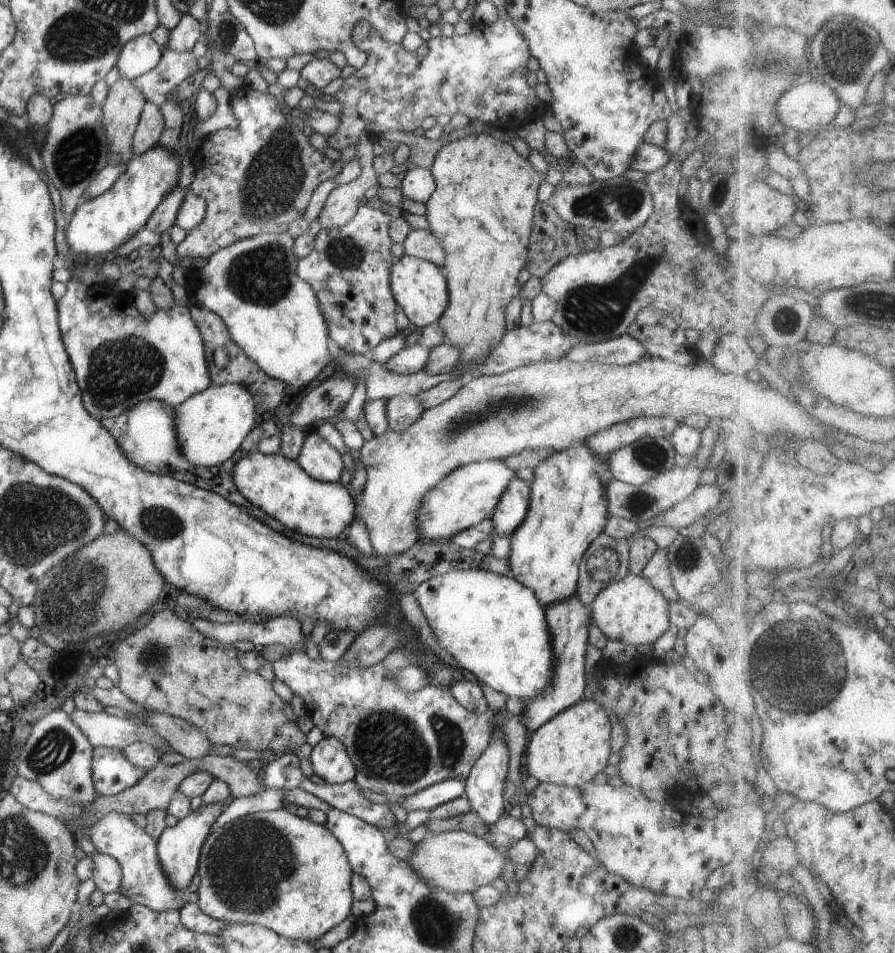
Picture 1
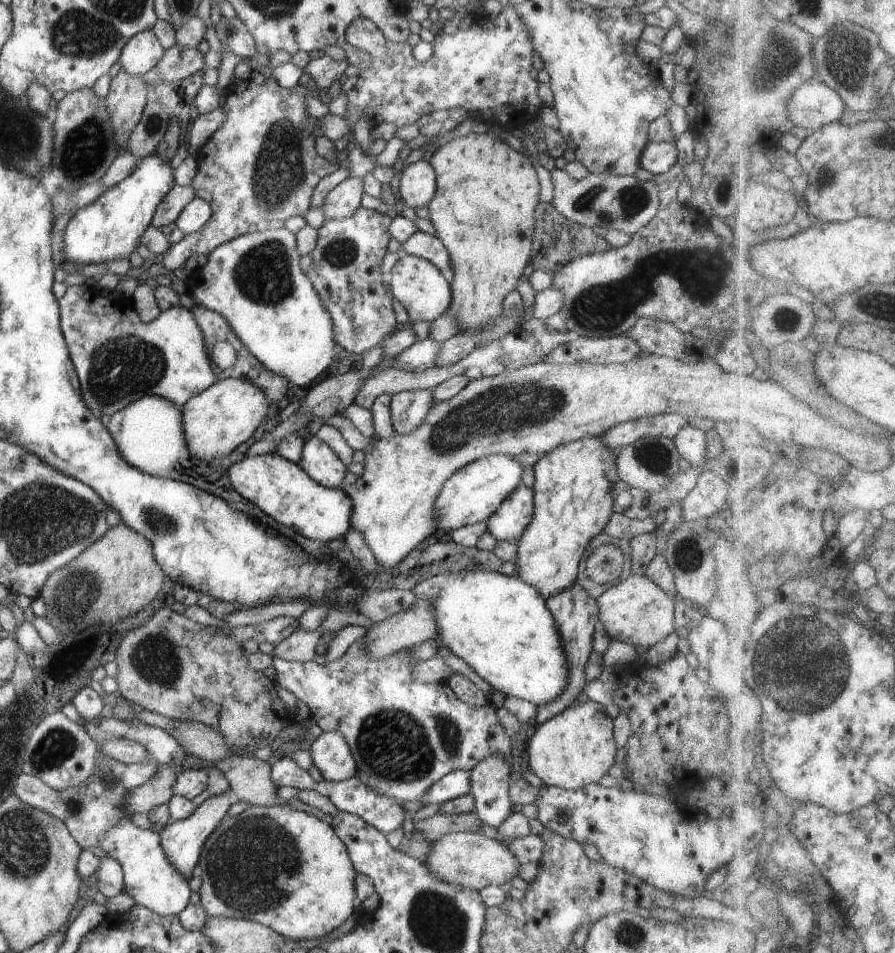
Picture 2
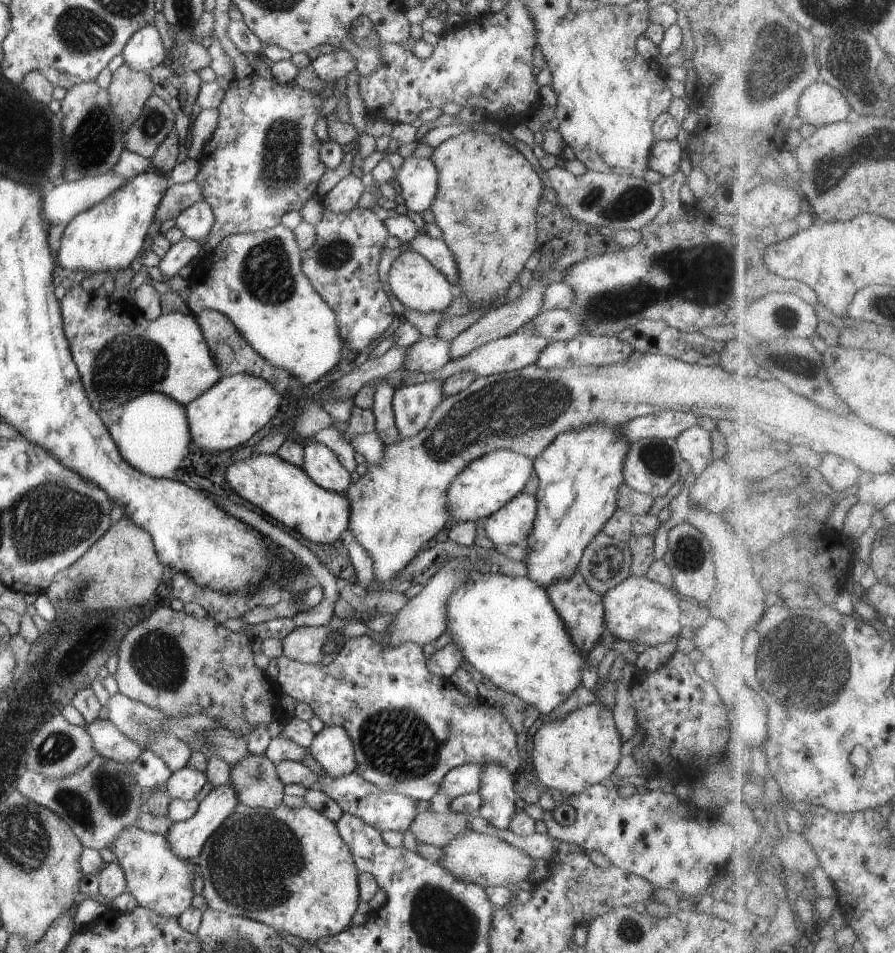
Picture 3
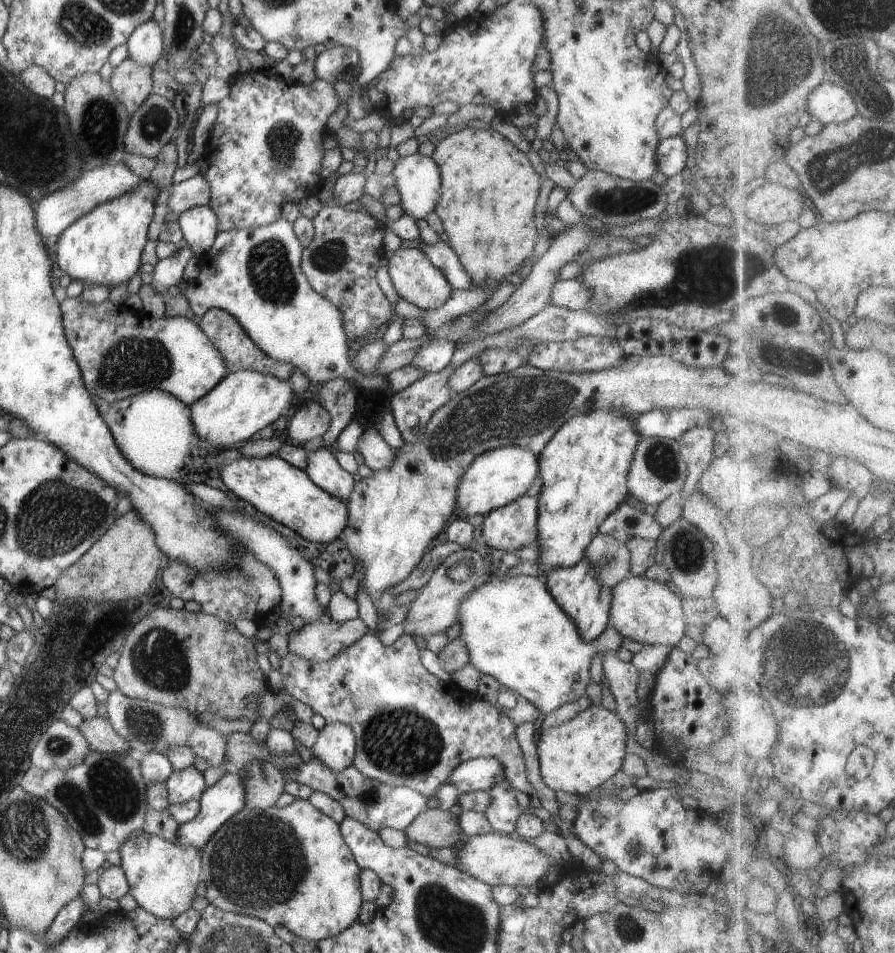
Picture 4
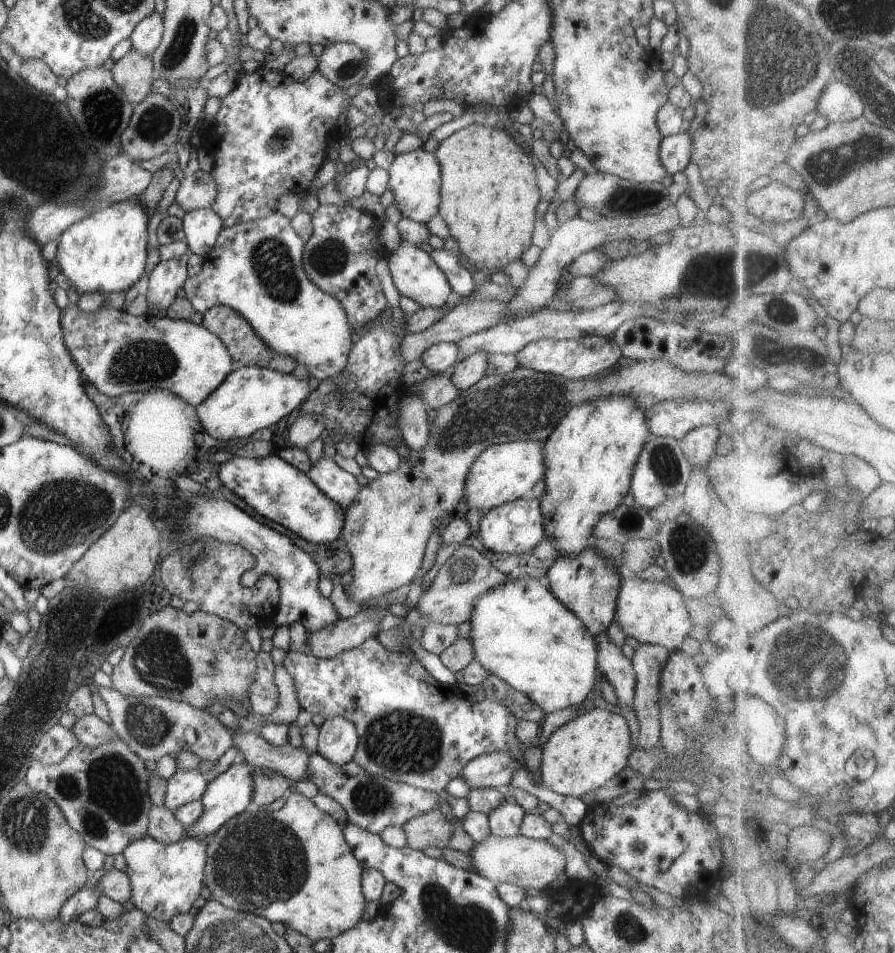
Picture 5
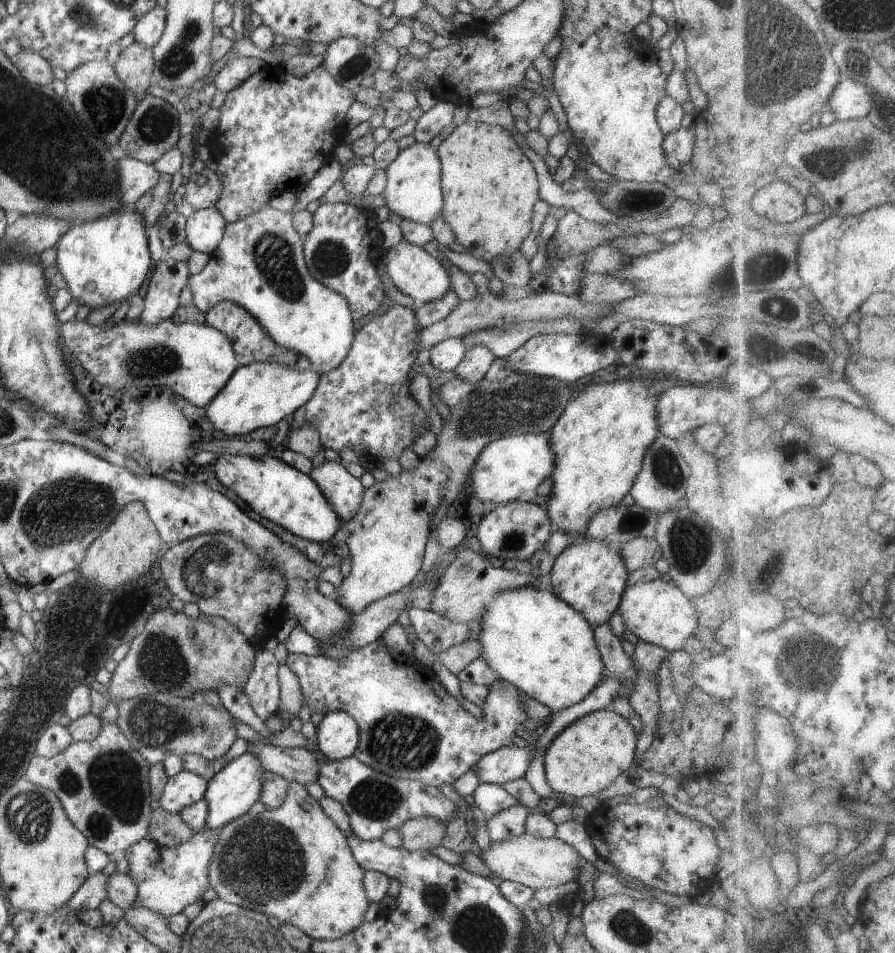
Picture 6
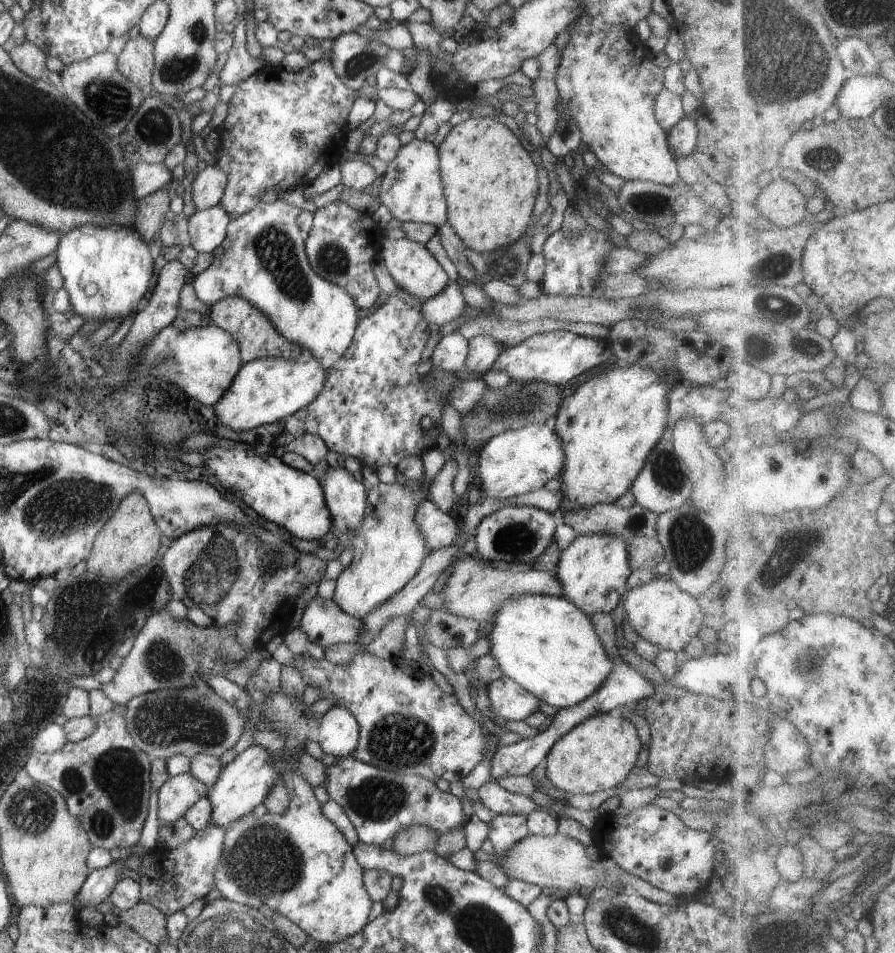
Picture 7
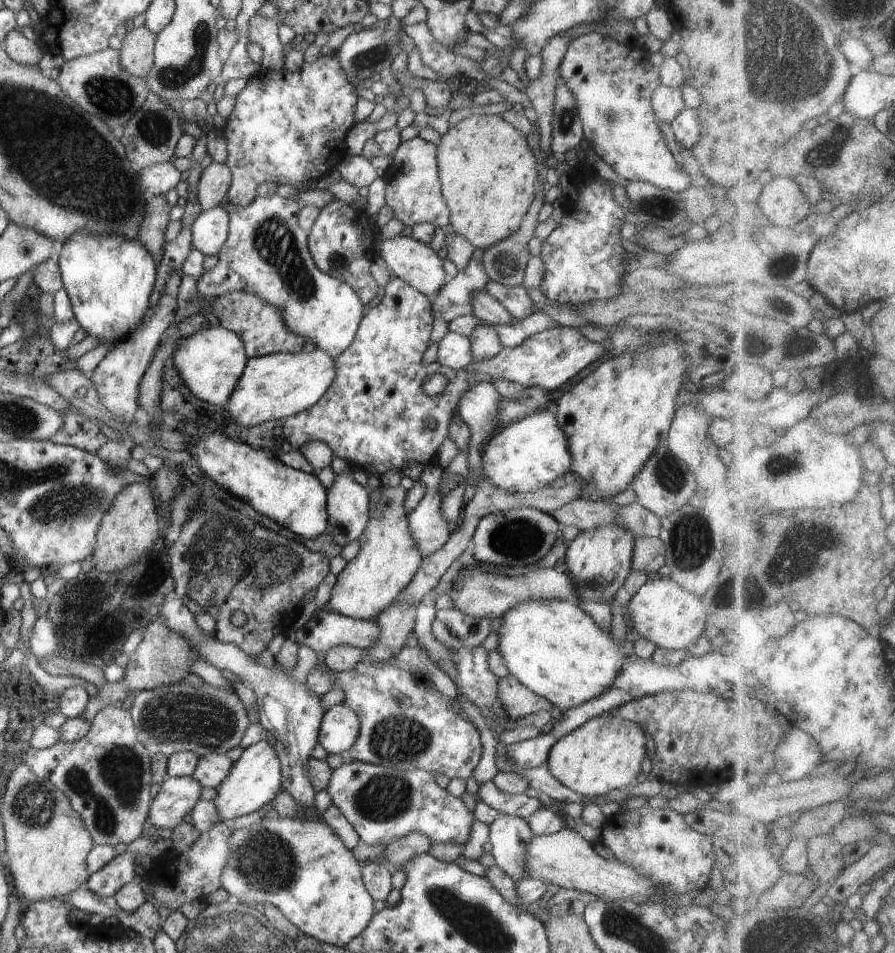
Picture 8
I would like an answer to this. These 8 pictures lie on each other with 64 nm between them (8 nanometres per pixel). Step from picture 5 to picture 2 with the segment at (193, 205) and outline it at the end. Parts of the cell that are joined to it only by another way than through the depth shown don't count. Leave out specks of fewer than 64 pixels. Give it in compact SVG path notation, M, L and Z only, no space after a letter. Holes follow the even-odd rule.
M175 185L170 188L166 197L160 202L156 208L151 226L162 229L168 223L175 222L178 216L185 210L185 207L196 197L194 188L191 185L182 187Z

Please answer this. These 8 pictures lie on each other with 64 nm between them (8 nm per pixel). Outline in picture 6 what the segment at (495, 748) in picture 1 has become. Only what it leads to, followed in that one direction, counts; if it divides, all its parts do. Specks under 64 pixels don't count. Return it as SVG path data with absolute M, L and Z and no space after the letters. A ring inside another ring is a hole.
M516 804L494 814L487 822L488 836L492 841L500 842L526 833L525 822L529 811L523 805Z

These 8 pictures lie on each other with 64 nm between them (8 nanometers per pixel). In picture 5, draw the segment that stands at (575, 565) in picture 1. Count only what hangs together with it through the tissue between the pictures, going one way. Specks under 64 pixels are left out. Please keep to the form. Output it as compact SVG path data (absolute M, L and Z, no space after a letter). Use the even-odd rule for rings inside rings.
M624 394L600 396L594 398L591 403L583 402L569 410L543 444L546 491L539 498L539 503L544 534L553 541L558 551L556 559L572 558L580 554L580 551L588 546L588 541L594 538L592 528L596 526L596 522L624 502L638 456L644 448L648 434L651 434L644 412L645 410L642 410L630 396Z

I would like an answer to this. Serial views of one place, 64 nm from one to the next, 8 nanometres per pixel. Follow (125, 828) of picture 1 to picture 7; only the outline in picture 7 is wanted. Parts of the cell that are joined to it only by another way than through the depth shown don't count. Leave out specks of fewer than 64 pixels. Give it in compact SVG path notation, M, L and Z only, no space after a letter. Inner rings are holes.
M210 823L208 828L197 831L196 836L184 842L182 846L174 849L164 848L164 854L160 854L158 860L156 856L153 856L154 850L134 846L130 855L135 854L140 857L139 870L136 870L140 876L140 881L138 881L140 903L154 906L166 916L170 916L175 912L183 911L194 900L205 899L206 894L216 884L214 882L216 864L220 862L220 854L224 848L224 836L229 826L216 826Z

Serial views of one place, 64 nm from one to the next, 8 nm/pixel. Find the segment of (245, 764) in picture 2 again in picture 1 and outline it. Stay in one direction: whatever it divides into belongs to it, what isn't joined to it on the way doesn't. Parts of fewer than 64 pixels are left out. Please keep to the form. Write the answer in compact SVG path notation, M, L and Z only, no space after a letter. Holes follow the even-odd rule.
M204 755L202 758L186 759L184 762L173 766L166 766L166 764L163 764L160 761L154 768L147 770L144 778L142 778L138 784L119 792L117 795L99 795L93 802L92 809L97 816L102 816L108 812L118 812L131 817L136 814L145 815L147 812L154 809L166 811L170 804L170 800L172 800L172 796L182 782L182 779L186 778L186 776L190 776L193 772L198 771L212 774L216 780L225 782L228 785L228 788L230 788L232 796L248 797L264 791L262 778L260 778L260 770L252 768L252 766L248 766L248 764L242 764L242 761L236 760L236 758L233 758L231 755L227 757Z

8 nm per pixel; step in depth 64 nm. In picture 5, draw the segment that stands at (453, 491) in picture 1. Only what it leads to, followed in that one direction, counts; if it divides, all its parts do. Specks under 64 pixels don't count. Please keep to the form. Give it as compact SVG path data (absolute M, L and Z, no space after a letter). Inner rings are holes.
M516 439L514 442L494 444L483 450L468 470L463 490L468 510L476 508L487 513L502 503L529 496L533 486L544 478L544 472L544 447L540 442Z

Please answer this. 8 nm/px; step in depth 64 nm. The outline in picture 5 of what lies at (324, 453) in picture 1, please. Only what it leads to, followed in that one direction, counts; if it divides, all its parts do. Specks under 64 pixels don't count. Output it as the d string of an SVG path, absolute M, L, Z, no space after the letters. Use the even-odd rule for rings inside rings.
M326 455L311 463L308 478L342 510L348 510L348 506L356 500L356 492L360 492L361 485L356 477L344 471L336 459Z

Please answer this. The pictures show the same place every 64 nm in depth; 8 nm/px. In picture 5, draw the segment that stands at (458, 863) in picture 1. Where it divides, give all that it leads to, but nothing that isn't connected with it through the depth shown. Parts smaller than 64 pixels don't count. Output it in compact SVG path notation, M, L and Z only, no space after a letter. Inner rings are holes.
M490 834L480 844L474 845L475 847L469 852L472 858L472 872L497 885L508 883L540 891L550 886L560 874L566 873L564 852L560 848L554 848L544 839L536 840L522 835L500 837Z

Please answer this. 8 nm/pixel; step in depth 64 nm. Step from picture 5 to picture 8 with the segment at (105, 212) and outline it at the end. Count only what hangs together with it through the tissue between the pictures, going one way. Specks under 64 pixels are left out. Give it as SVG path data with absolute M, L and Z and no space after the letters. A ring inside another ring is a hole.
M78 230L66 242L63 242L58 266L63 289L70 298L74 318L87 334L98 338L99 345L106 344L114 348L118 342L124 342L140 322L150 312L150 296L156 282L156 263L152 254L138 238L124 238L114 234L98 234L92 230Z

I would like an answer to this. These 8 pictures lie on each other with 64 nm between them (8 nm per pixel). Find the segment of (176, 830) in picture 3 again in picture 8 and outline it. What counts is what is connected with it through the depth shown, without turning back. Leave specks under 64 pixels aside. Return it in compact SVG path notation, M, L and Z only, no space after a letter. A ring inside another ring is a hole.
M266 739L248 746L234 762L228 778L224 778L224 782L220 782L220 786L216 788L217 796L213 801L220 820L232 822L233 818L250 814L263 806L267 808L278 796L278 792L283 790L282 780L281 762L275 746L268 744Z

